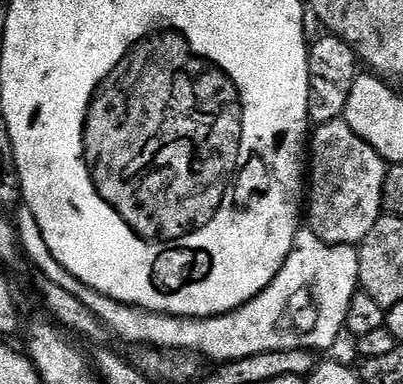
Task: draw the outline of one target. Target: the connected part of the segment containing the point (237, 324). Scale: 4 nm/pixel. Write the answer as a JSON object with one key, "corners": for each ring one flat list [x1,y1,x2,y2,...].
{"corners":[[25,208,17,211,16,229,21,249,38,265,37,269,48,280,68,288,106,325,115,339,123,338,126,344,155,346,157,350,189,351,203,359,212,358,216,364,235,362,248,356,260,356,264,352,288,352,289,350,330,350,346,330,346,317,354,294,359,292,358,251,352,246,333,246,309,228,299,229,292,252,284,260,282,271,256,297,245,302,229,314,217,314,211,318,181,318,171,314,157,314,112,300,91,286,84,285,72,272,65,270,44,244,44,232,36,224,36,216]]}

